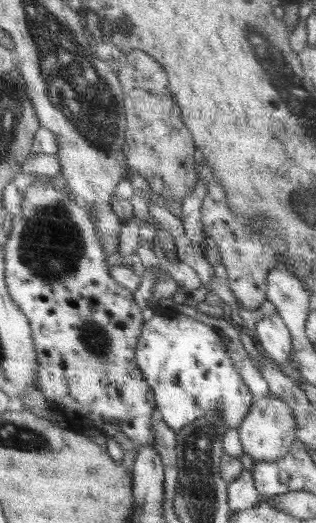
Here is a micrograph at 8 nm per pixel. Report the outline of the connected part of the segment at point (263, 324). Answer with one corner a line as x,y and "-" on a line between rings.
279,313
263,316
254,325
258,340
270,359
284,364
289,362
292,337

